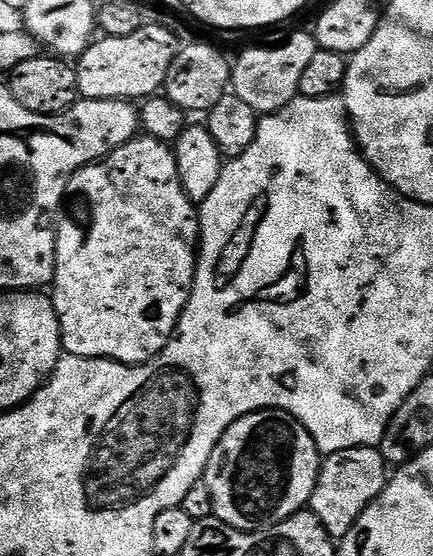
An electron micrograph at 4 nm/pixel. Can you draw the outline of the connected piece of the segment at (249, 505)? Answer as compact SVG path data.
M263 409L238 419L214 447L214 455L210 455L208 469L202 478L210 487L214 516L247 533L259 533L261 529L290 519L290 515L301 512L311 502L321 460L322 454L306 427L281 409Z

